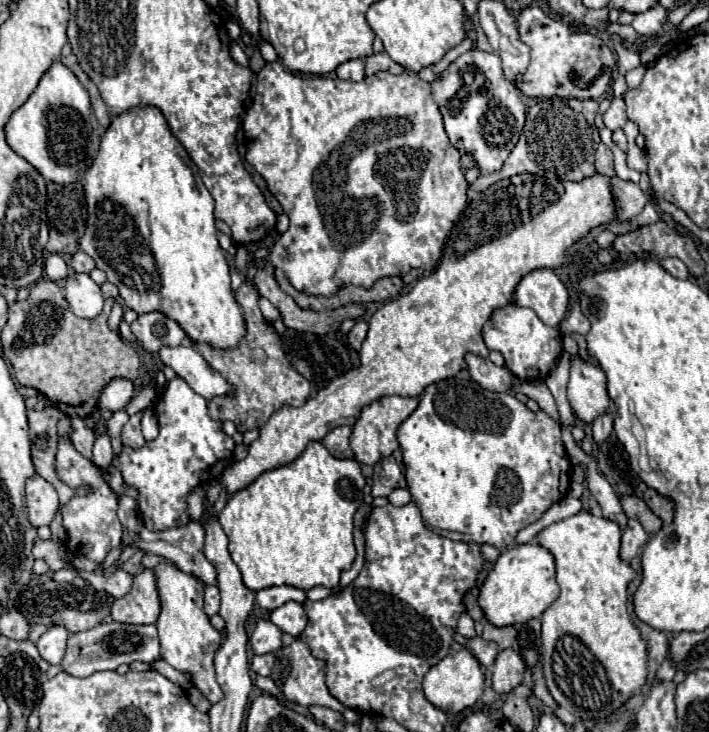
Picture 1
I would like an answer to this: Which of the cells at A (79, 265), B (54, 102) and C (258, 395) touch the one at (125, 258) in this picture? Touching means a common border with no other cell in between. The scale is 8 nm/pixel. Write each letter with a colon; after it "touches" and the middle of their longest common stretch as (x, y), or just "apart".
A: touches (88, 255)
B: touches (95, 157)
C: touches (242, 336)

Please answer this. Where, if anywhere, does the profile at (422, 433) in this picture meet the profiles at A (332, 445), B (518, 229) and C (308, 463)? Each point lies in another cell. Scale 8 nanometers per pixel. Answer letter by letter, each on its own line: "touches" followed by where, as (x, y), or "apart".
A: apart
B: touches (433, 383)
C: apart

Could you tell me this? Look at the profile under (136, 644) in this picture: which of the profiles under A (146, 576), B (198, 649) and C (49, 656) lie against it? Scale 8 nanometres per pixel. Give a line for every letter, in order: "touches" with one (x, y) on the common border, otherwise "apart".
A: touches (133, 623)
B: touches (158, 640)
C: touches (64, 648)

